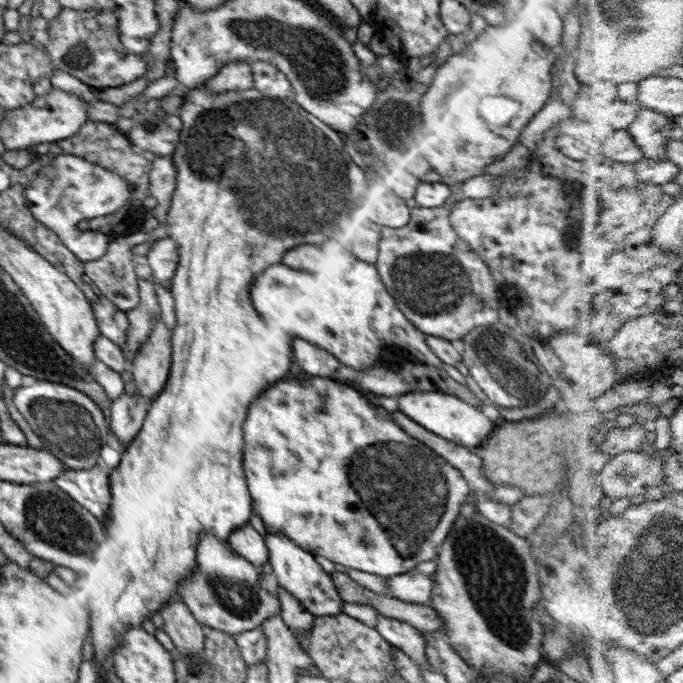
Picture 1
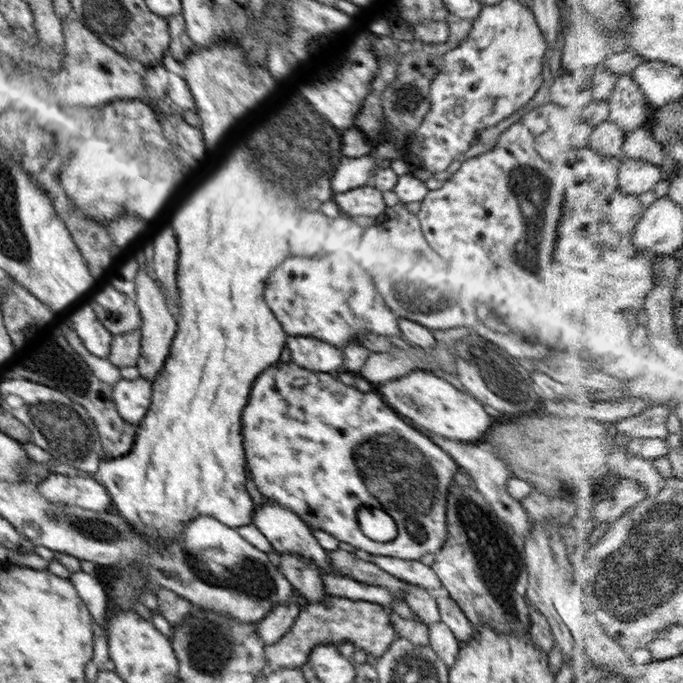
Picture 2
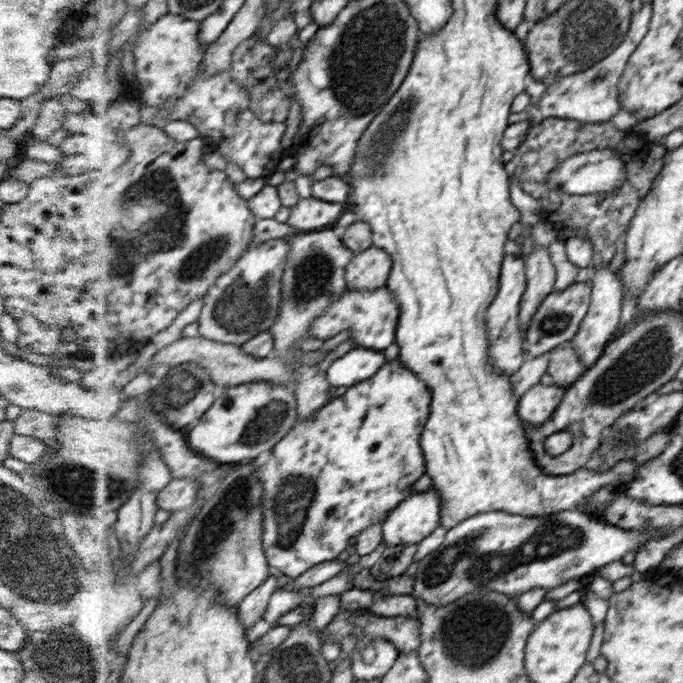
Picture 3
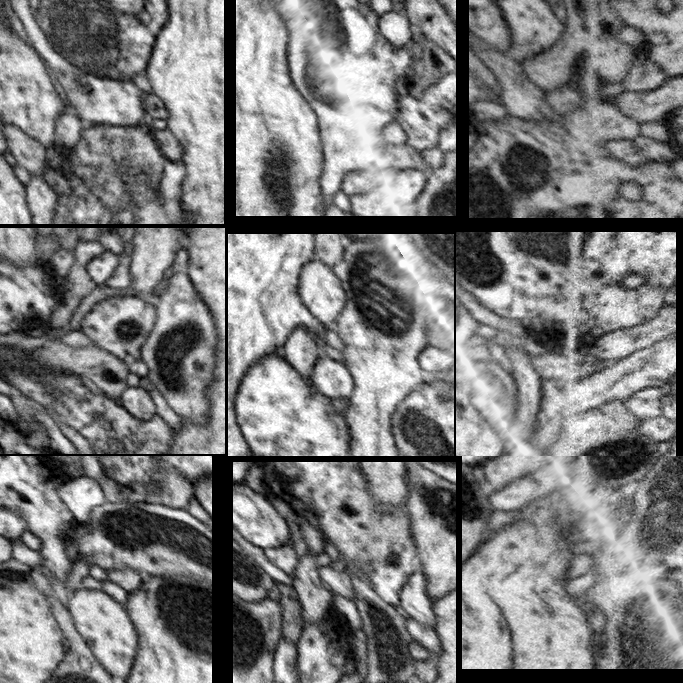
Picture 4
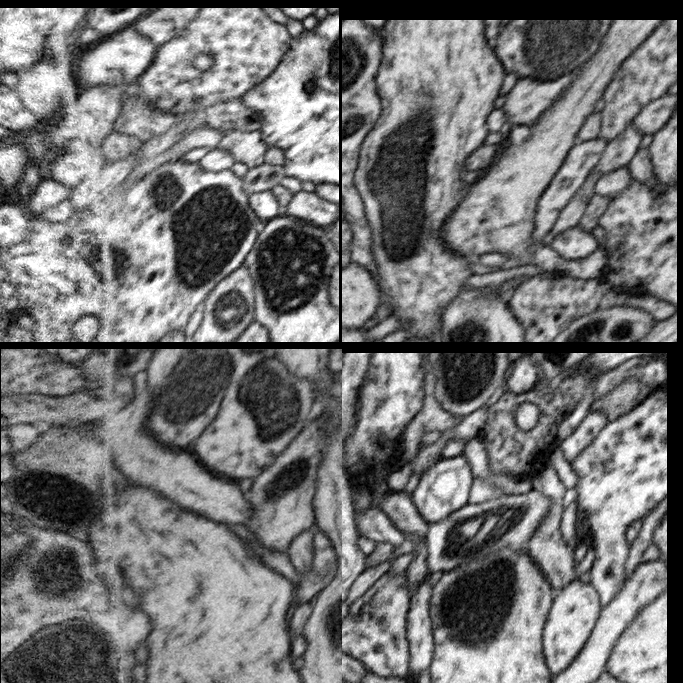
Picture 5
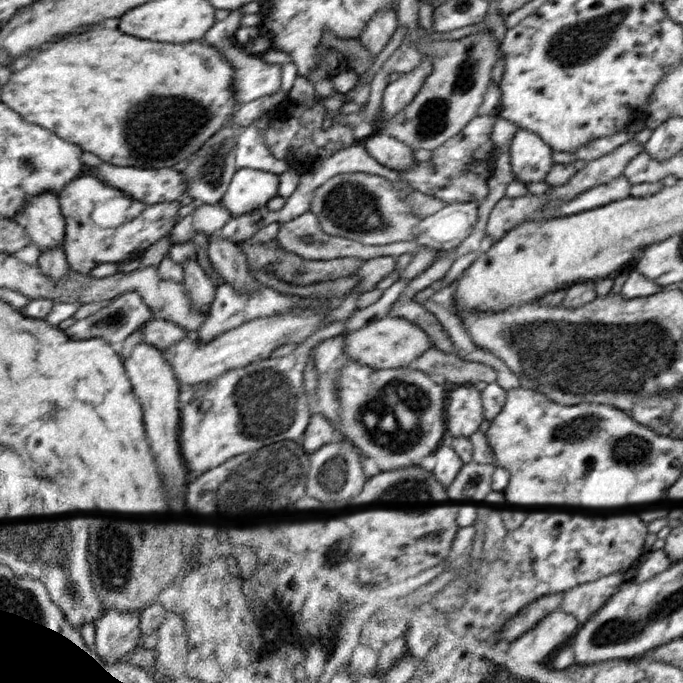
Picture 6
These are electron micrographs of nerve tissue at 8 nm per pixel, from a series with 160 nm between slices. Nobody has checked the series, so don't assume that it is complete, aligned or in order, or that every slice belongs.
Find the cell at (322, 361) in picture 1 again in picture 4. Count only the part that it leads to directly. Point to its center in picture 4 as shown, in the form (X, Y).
(330, 377)

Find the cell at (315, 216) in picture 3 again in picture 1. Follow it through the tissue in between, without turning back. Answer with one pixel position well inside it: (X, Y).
(391, 211)

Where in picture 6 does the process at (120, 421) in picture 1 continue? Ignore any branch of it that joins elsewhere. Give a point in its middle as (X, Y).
(385, 149)

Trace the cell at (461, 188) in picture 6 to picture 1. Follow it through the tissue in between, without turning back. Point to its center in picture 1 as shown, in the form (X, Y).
(114, 323)

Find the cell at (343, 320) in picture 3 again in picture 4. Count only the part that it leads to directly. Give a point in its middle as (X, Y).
(301, 351)

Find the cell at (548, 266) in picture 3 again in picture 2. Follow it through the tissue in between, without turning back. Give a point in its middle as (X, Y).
(159, 325)

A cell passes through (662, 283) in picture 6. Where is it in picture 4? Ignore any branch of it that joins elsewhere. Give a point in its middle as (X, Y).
(99, 101)

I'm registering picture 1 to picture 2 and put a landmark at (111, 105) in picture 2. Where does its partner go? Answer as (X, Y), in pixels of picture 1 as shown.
(83, 131)

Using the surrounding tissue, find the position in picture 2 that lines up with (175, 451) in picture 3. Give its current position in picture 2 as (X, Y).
(512, 443)

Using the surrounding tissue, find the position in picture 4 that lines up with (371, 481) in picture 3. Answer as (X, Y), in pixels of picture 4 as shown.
(314, 501)

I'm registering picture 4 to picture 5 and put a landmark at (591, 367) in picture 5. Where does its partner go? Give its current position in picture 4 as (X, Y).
(71, 395)

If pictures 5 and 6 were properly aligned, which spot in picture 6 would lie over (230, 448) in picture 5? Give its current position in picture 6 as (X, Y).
(209, 432)

